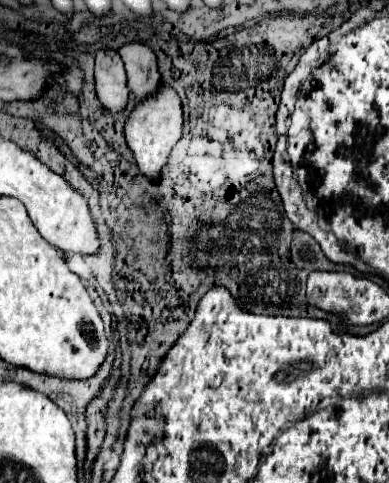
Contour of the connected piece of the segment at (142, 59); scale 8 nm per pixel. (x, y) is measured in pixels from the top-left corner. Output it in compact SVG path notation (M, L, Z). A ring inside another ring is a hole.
M126 43L118 49L128 75L128 89L140 101L160 87L160 73L154 51L144 43Z

